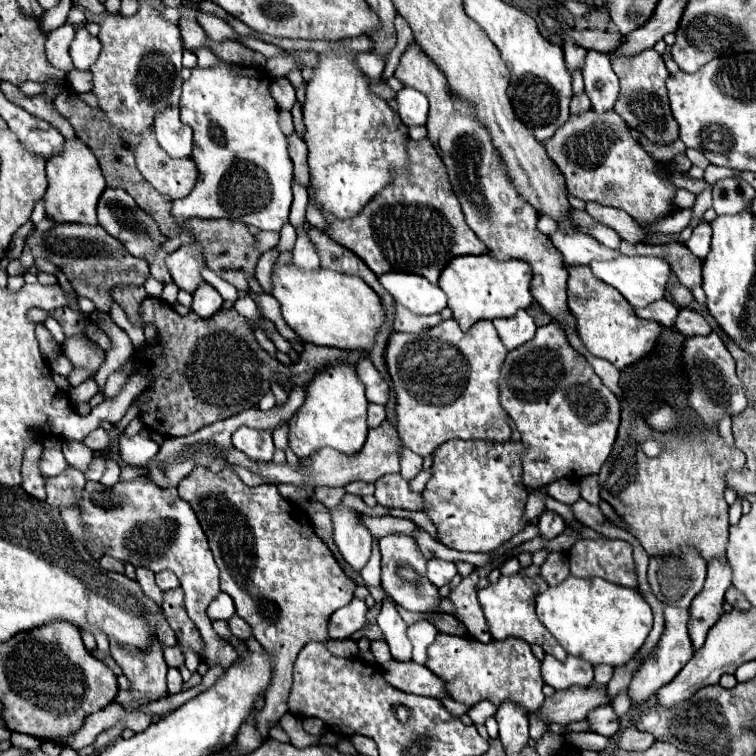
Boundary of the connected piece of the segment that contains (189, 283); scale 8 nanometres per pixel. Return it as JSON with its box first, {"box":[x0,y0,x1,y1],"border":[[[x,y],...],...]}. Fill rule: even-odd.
{"box":[166,242,204,292],"border":[[[192,242],[188,246],[178,248],[176,252],[166,256],[166,266],[170,270],[172,282],[186,292],[194,292],[198,284],[202,282],[200,268],[204,266],[204,254],[200,250],[198,242]]]}

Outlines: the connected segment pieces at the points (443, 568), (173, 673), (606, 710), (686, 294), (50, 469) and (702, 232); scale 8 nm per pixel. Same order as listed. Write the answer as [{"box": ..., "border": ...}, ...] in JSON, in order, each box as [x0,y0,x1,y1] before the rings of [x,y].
[{"box":[426,558,458,588],"border":[[[438,558],[428,560],[426,576],[428,576],[428,580],[432,580],[432,584],[436,584],[438,588],[444,586],[444,584],[448,584],[456,574],[458,574],[458,572],[456,572],[454,562],[446,562],[446,560],[438,560]]]},{"box":[168,668,182,694],"border":[[[170,668],[168,670],[168,692],[170,694],[176,694],[176,692],[182,692],[182,676],[178,672],[178,668]]]},{"box":[586,706,620,736],"border":[[[612,706],[594,708],[594,710],[586,716],[586,720],[588,720],[588,724],[590,724],[590,730],[600,732],[602,736],[614,736],[614,734],[620,730],[618,716],[614,714]]]},{"box":[670,282,692,306],"border":[[[678,282],[670,288],[670,294],[672,294],[672,298],[678,306],[688,306],[692,302],[692,292],[686,286],[678,284]]]},{"box":[40,448,68,476],"border":[[[44,448],[42,460],[40,460],[42,474],[44,476],[56,476],[56,474],[64,472],[64,468],[68,468],[68,462],[66,462],[62,450],[58,450],[58,448]]]},{"box":[686,222,712,258],"border":[[[700,222],[694,230],[690,240],[686,242],[686,246],[690,248],[692,254],[696,254],[698,258],[706,258],[708,250],[710,250],[710,238],[712,238],[712,228],[708,222]]]}]

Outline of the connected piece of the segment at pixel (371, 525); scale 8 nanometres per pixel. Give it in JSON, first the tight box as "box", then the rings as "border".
{"box":[358,514,416,538],"border":[[[358,514],[362,524],[370,530],[372,536],[382,538],[386,534],[408,534],[412,536],[416,530],[416,524],[406,518],[394,518],[394,516],[368,516],[368,514]]]}

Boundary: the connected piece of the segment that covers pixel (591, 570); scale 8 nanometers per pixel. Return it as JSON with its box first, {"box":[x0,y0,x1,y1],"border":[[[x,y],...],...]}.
{"box":[568,540,636,588],"border":[[[578,540],[568,550],[570,574],[576,578],[600,576],[608,582],[636,588],[636,564],[632,546],[624,540]]]}

